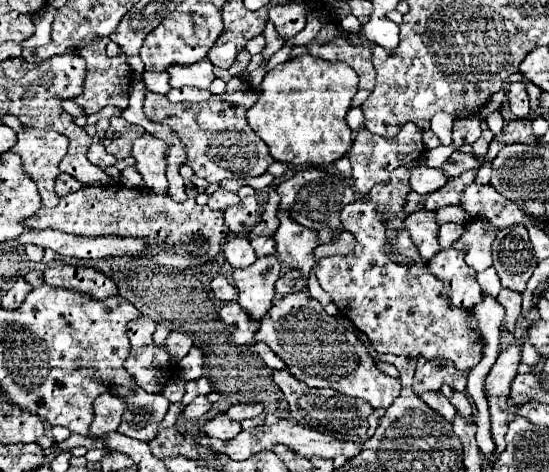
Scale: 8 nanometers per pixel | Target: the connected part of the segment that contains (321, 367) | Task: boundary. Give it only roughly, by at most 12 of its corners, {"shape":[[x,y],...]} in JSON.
{"shape":[[304,293],[274,301],[264,341],[308,387],[384,409],[400,381]]}

